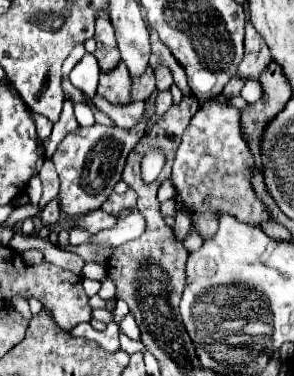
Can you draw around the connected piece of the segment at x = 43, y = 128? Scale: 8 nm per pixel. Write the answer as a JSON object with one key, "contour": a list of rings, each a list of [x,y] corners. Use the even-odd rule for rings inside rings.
{"contour":[[[30,110],[30,115],[32,115],[32,119],[34,119],[34,123],[36,123],[36,131],[38,131],[38,137],[42,139],[42,141],[46,141],[48,139],[48,135],[50,135],[50,131],[52,131],[52,125],[44,119],[44,115],[36,115],[34,111]]]}

